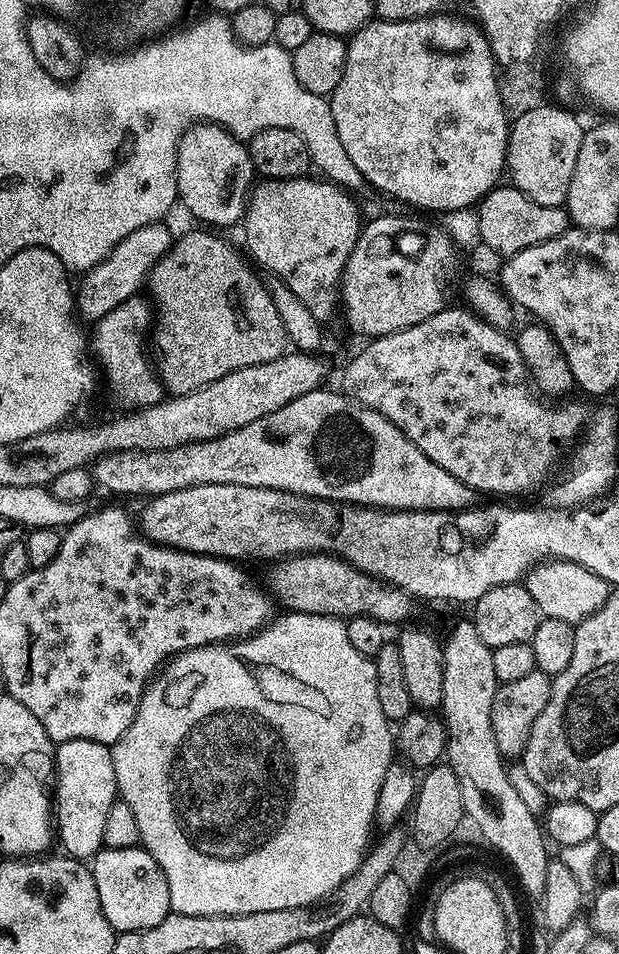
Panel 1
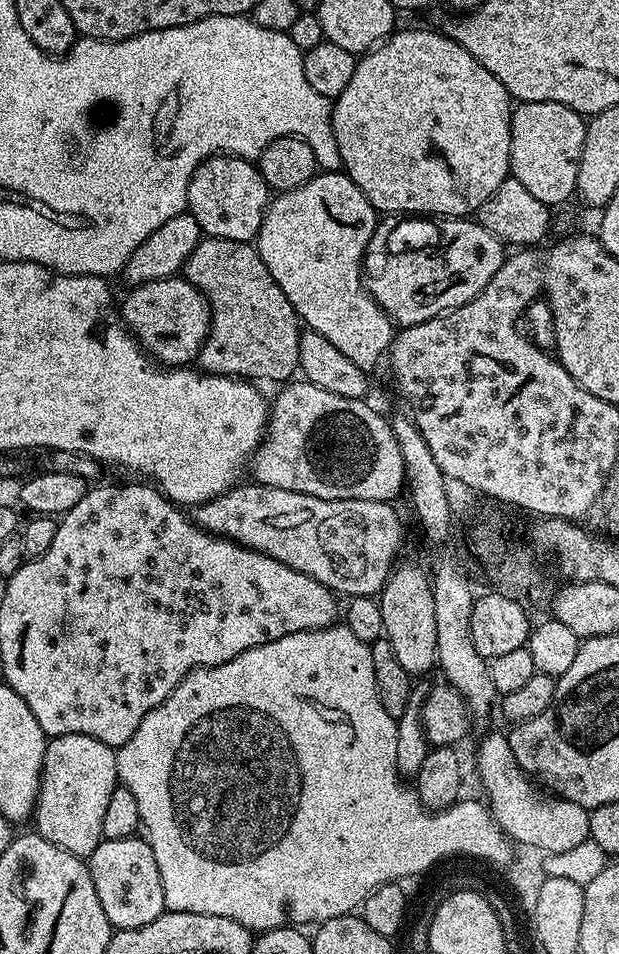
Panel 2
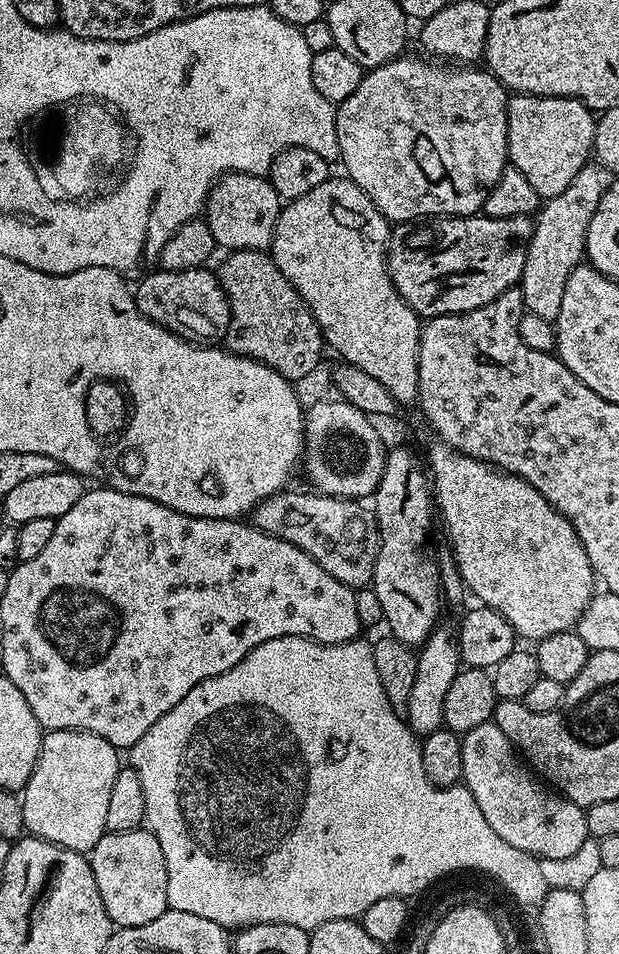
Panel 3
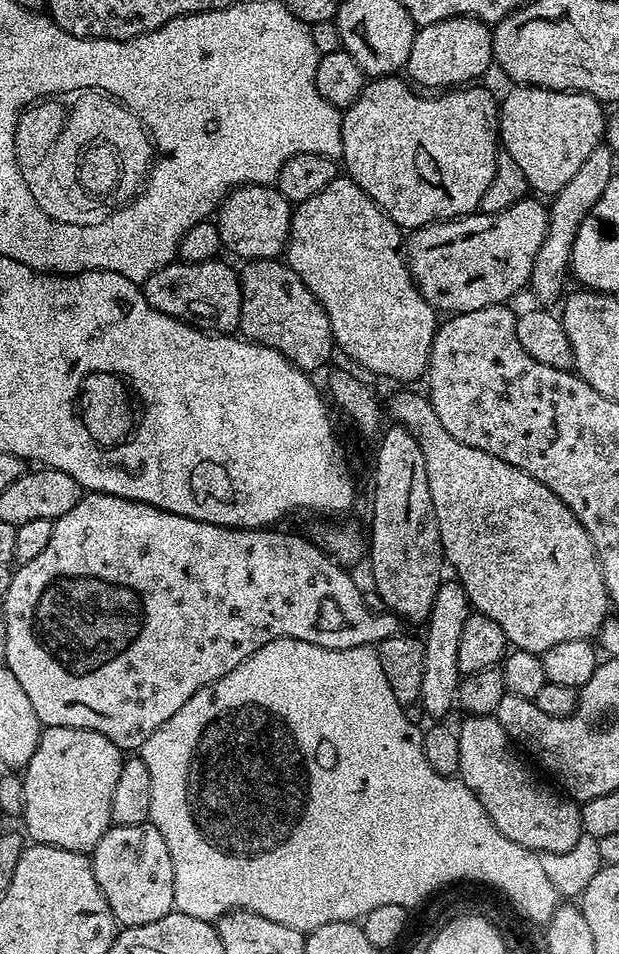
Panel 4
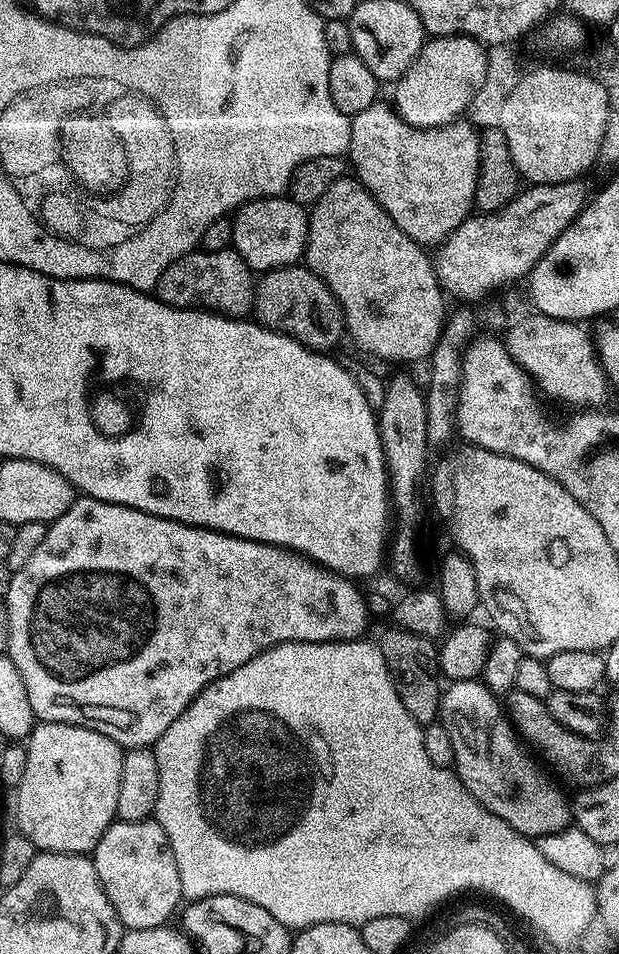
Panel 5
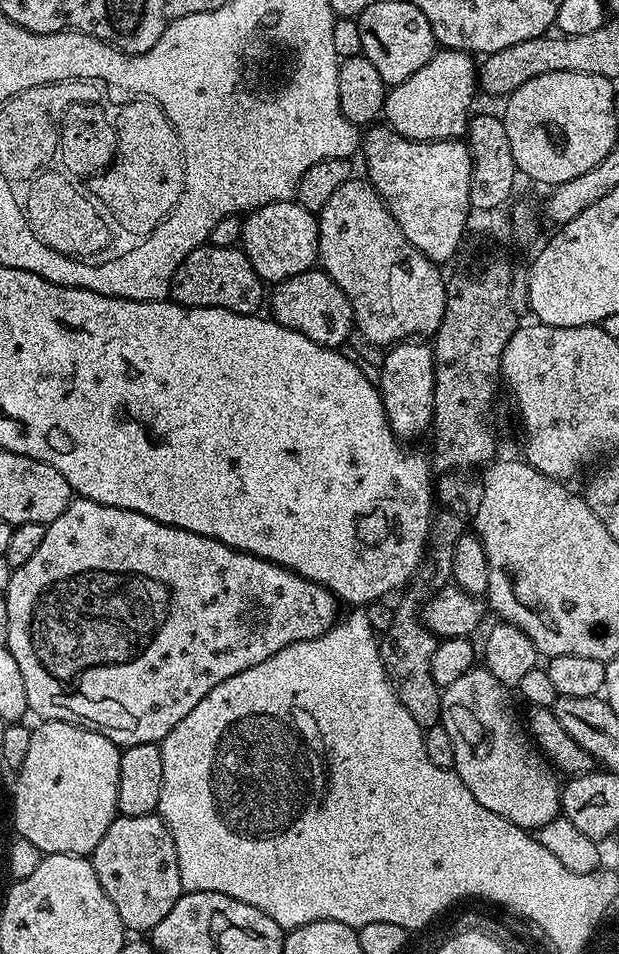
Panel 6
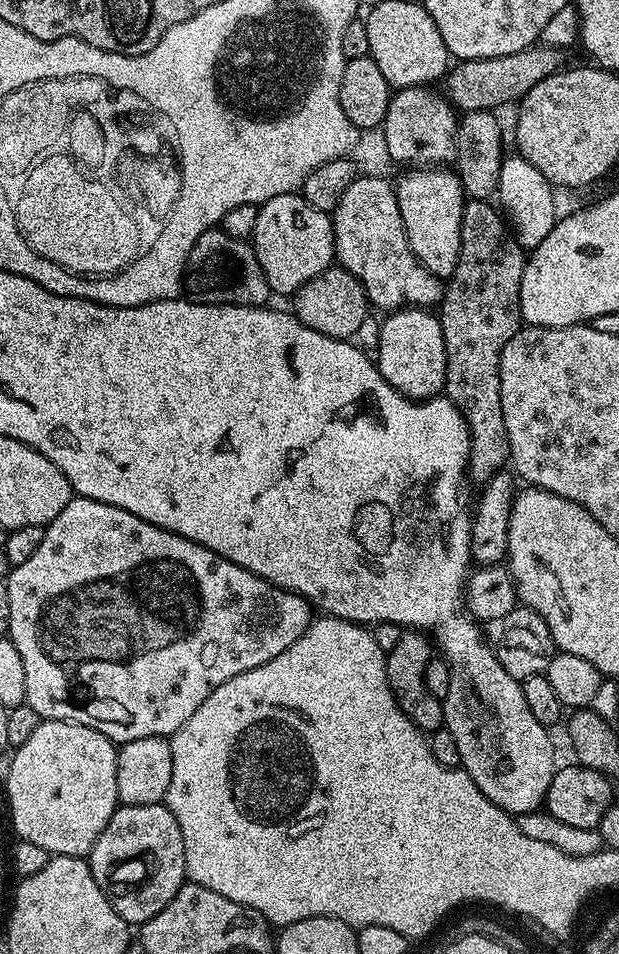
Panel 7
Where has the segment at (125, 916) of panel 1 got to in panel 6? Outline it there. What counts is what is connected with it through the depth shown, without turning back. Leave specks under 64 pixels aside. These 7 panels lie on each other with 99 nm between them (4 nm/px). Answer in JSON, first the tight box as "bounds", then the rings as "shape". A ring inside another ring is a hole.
{"bounds":[90,815,182,933],"shape":[[[117,815],[112,821],[111,826],[106,830],[106,834],[102,834],[102,842],[98,842],[98,846],[90,854],[90,859],[94,870],[98,874],[98,882],[102,882],[102,890],[106,890],[106,894],[110,898],[110,902],[114,902],[114,910],[118,910],[118,914],[122,918],[125,929],[129,933],[144,932],[151,933],[154,926],[158,926],[158,922],[162,922],[162,918],[166,918],[166,914],[170,914],[170,910],[174,910],[174,902],[178,902],[178,898],[182,894],[180,886],[180,875],[178,874],[178,850],[174,846],[174,838],[170,834],[167,824],[160,819],[159,815],[150,816],[122,816]]]}

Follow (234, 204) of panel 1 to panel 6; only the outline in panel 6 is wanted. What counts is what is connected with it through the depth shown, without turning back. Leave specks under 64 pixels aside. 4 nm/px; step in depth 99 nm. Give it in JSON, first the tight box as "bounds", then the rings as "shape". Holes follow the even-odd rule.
{"bounds":[239,199,318,286],"shape":[[[295,199],[253,208],[243,217],[239,247],[260,279],[272,286],[281,284],[286,278],[294,278],[294,274],[313,271],[318,254],[317,213],[306,210]]]}

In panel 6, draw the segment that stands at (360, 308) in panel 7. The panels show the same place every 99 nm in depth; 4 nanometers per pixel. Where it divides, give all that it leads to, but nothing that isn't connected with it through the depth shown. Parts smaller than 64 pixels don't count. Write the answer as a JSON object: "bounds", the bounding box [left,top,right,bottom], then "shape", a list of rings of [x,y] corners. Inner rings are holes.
{"bounds":[270,270,354,349],"shape":[[[323,270],[294,274],[294,278],[286,278],[281,284],[275,285],[270,292],[270,308],[271,304],[271,319],[278,321],[282,326],[286,326],[298,334],[302,334],[306,338],[310,338],[310,342],[320,344],[324,348],[339,349],[344,346],[340,344],[347,342],[348,335],[353,335],[354,321],[350,298],[342,290],[342,286],[338,286],[338,282],[334,282],[334,278],[330,278]]]}

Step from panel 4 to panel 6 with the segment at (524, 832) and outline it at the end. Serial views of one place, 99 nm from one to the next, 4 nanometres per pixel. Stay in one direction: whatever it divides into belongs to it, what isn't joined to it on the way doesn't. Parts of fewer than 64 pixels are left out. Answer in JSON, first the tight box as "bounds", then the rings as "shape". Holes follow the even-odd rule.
{"bounds":[440,666,561,830],"shape":[[[474,666],[458,682],[454,682],[446,690],[446,698],[442,702],[440,725],[450,734],[450,742],[454,742],[454,770],[466,782],[466,790],[478,798],[486,810],[494,810],[494,814],[502,814],[514,826],[535,830],[546,826],[546,822],[555,820],[561,815],[561,785],[556,785],[557,773],[551,764],[544,759],[539,748],[532,743],[525,725],[516,721],[516,712],[512,709],[509,689],[494,678],[483,666]]]}

